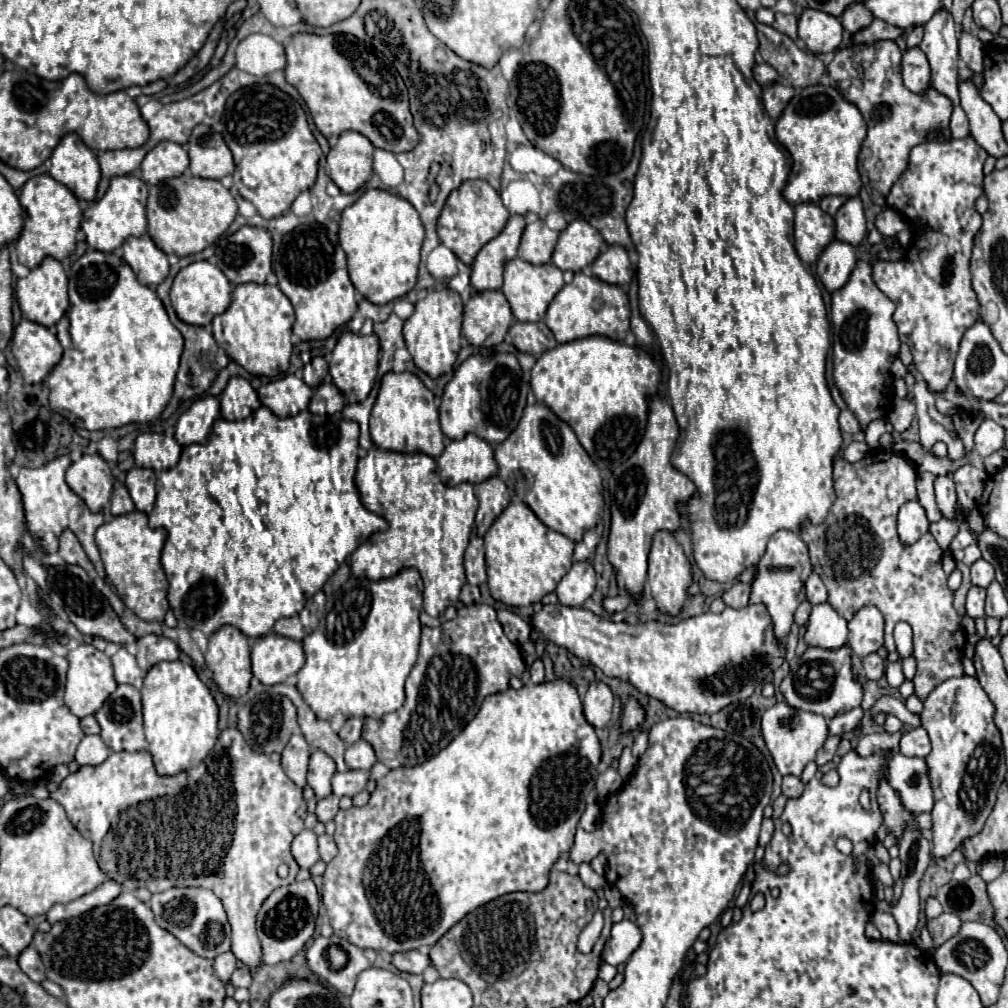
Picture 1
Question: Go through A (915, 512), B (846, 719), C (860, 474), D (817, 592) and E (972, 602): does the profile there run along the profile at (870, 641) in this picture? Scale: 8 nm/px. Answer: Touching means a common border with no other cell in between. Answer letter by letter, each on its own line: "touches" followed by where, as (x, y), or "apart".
A: apart
B: apart
C: touches (880, 613)
D: apart
E: apart

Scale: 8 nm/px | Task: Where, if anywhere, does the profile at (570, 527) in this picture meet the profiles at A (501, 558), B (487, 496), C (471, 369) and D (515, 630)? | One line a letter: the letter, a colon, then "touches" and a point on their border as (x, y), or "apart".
A: touches (543, 522)
B: touches (503, 481)
C: touches (514, 428)
D: apart

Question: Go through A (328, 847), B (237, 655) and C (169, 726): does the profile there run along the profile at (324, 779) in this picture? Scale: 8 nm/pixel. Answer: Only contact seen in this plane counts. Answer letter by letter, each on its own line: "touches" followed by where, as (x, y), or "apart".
A: apart
B: apart
C: apart

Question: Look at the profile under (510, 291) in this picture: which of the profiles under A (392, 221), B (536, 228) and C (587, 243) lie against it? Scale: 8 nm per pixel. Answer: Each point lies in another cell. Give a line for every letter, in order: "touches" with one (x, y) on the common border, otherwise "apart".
A: apart
B: touches (532, 262)
C: touches (557, 266)

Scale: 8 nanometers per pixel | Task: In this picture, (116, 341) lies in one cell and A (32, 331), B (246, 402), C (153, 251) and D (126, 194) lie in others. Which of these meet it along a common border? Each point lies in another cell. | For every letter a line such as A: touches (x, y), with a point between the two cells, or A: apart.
A: touches (60, 356)
B: apart
C: touches (134, 271)
D: touches (102, 250)

